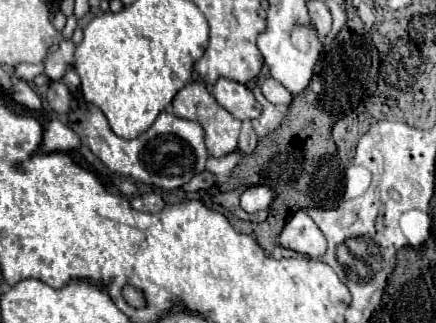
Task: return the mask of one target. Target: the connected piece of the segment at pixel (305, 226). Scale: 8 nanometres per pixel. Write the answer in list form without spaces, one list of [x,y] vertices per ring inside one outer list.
[[[296,211],[292,215],[292,219],[284,225],[278,241],[282,247],[308,257],[322,257],[326,253],[326,237],[306,215],[306,211]]]

